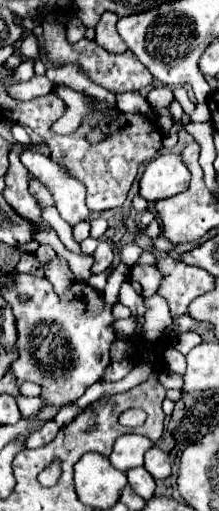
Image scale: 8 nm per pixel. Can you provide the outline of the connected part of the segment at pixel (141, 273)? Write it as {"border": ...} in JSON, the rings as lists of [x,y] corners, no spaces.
{"border":[[[135,265],[131,271],[131,285],[141,297],[151,297],[161,281],[161,273],[153,265]]]}

